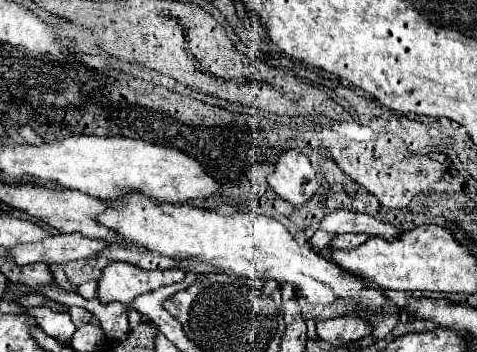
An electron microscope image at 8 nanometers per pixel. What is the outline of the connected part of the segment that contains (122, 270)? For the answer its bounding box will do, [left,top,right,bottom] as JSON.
[97,262,185,306]

